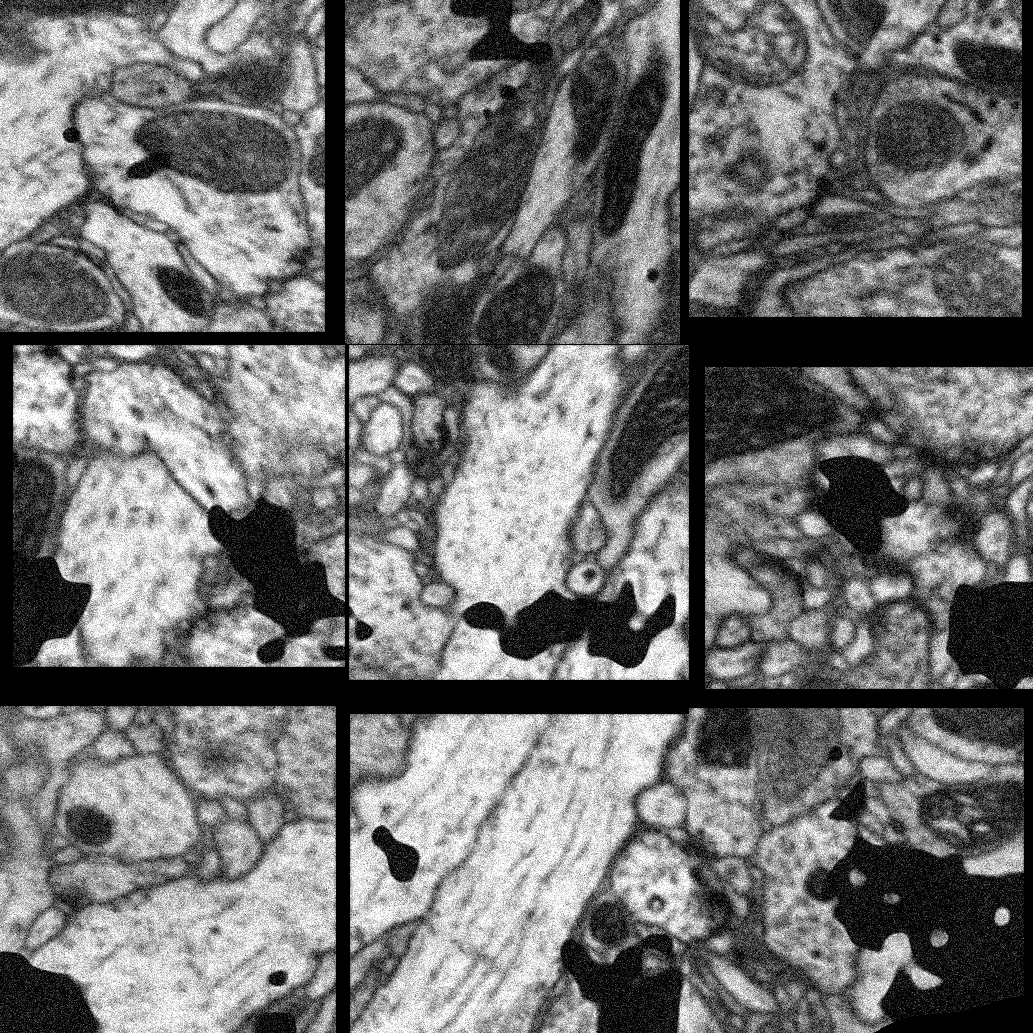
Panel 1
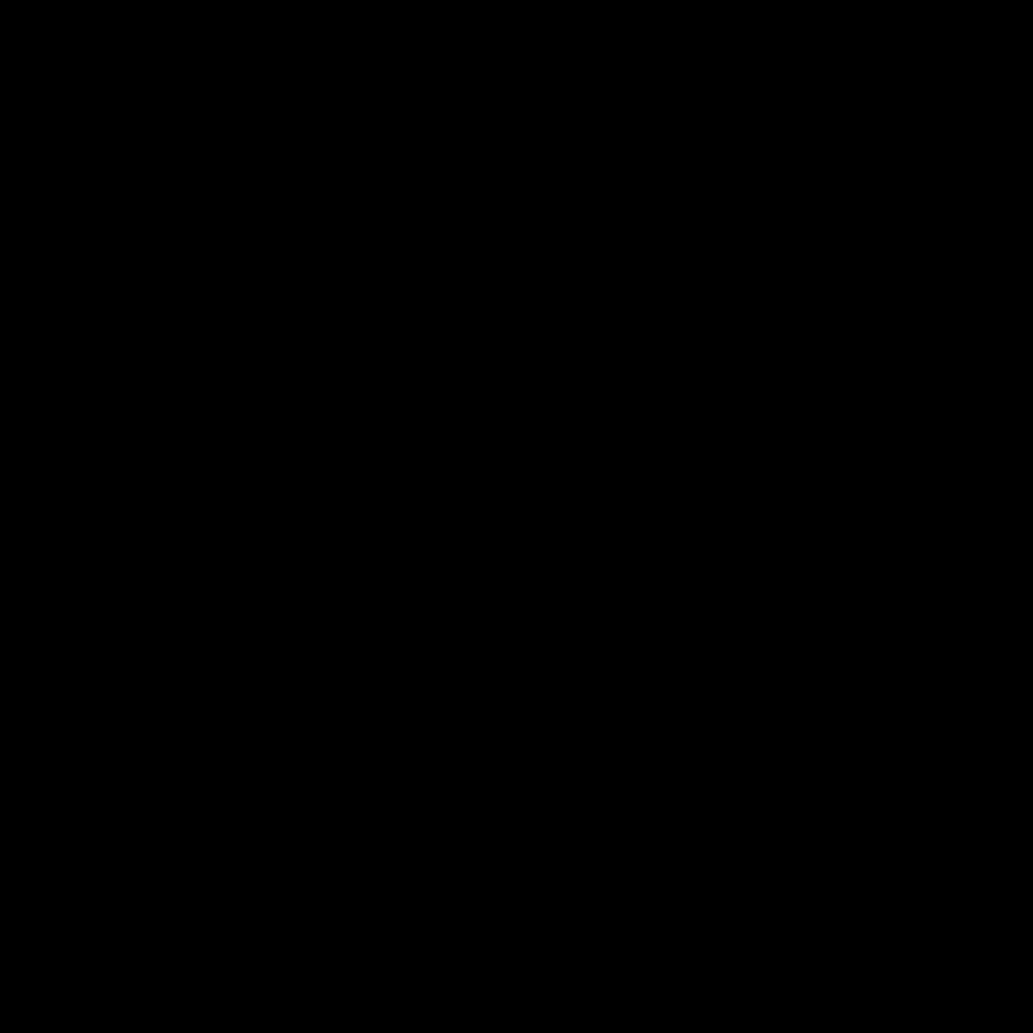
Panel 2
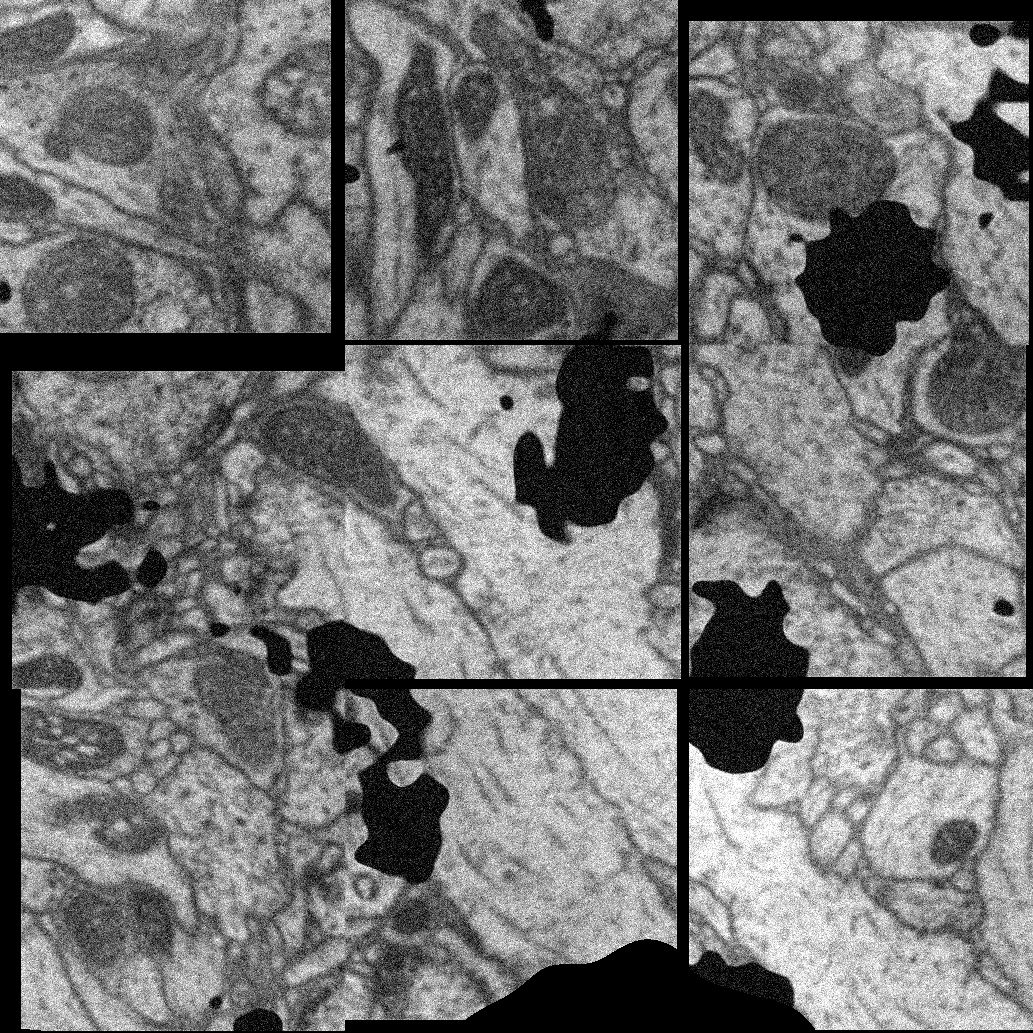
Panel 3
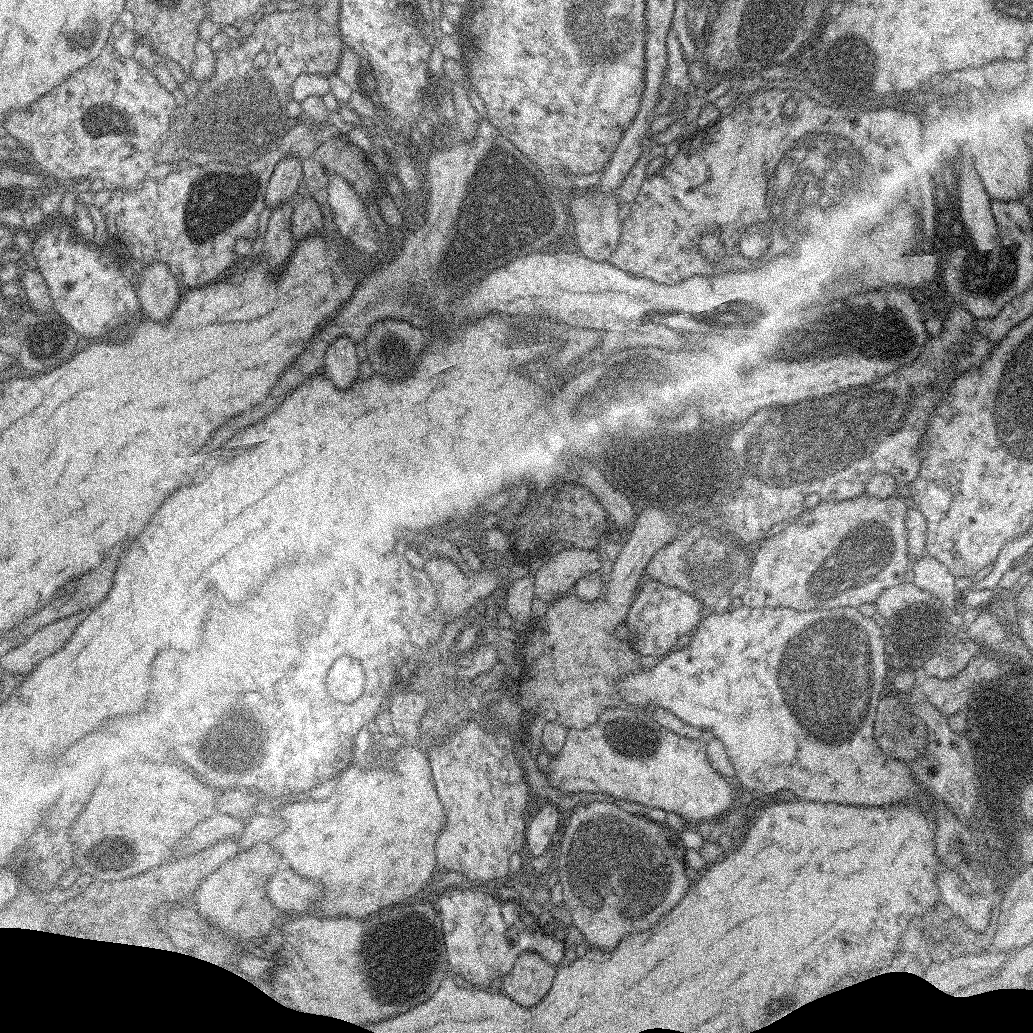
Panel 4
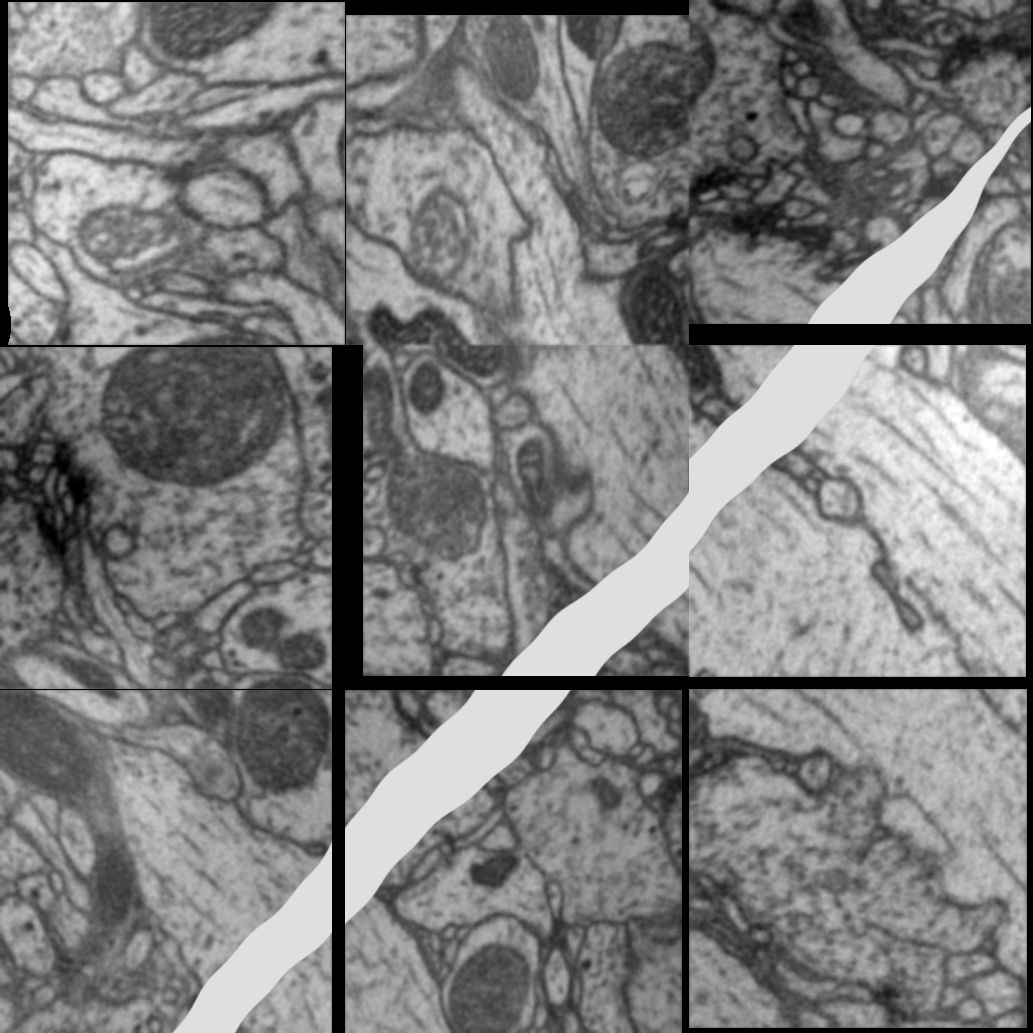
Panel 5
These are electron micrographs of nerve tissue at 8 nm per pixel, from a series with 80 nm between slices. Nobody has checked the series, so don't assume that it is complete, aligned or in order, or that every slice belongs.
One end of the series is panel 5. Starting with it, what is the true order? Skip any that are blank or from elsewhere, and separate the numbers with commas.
5, 3, 1, 4

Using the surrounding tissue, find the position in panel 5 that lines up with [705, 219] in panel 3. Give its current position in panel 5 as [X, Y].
[405, 639]

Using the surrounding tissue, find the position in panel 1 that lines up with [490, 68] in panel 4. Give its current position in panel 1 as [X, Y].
[949, 430]

